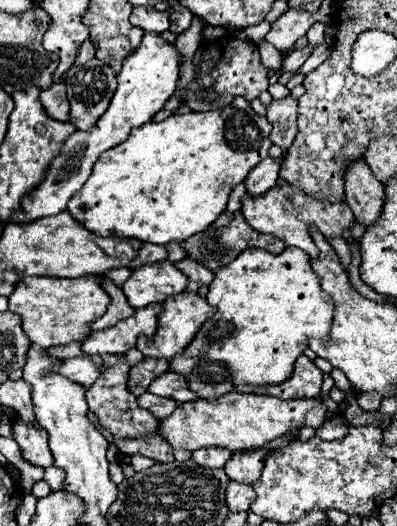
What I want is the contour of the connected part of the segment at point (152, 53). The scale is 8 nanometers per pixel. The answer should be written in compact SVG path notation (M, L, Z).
M146 33L138 49L132 53L132 57L124 61L122 71L118 75L118 89L104 117L96 121L96 129L90 131L78 129L76 133L72 133L72 137L68 137L64 151L60 151L60 155L52 161L48 169L48 177L44 179L44 185L40 185L40 191L32 193L32 197L24 201L24 221L16 221L16 223L34 221L64 211L70 197L76 191L80 191L82 185L88 181L98 157L104 151L126 141L132 127L140 127L152 121L152 117L176 93L180 81L180 63L182 63L182 55L174 43L168 43L164 37L160 37L160 33Z

